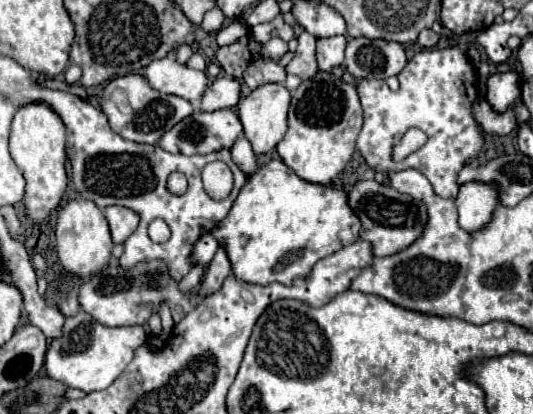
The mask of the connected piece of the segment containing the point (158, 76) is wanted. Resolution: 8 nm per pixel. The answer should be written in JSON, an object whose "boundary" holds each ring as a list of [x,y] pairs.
{"boundary":[[[176,49],[168,51],[164,59],[156,59],[146,67],[144,73],[150,85],[162,93],[178,95],[186,101],[200,101],[208,87],[208,77],[204,71],[188,69],[176,61]]]}

